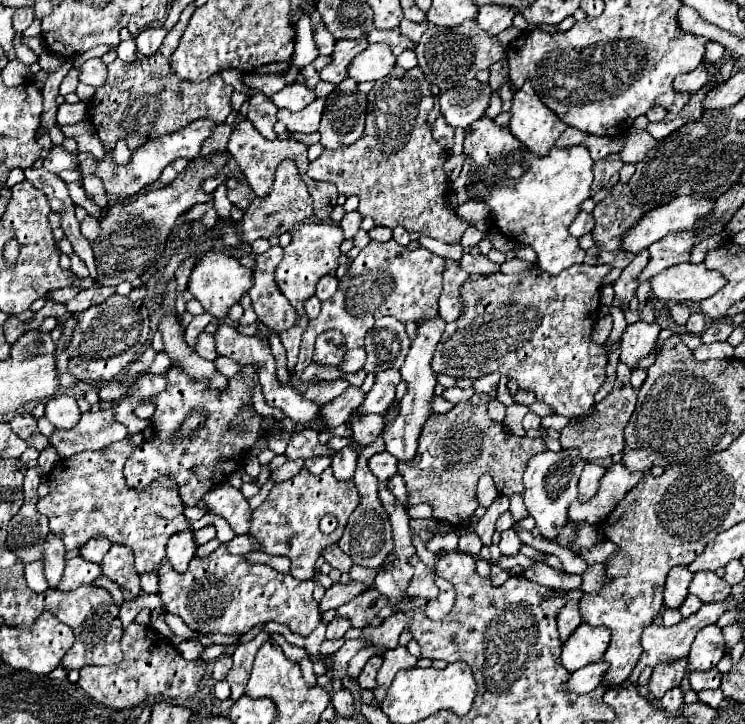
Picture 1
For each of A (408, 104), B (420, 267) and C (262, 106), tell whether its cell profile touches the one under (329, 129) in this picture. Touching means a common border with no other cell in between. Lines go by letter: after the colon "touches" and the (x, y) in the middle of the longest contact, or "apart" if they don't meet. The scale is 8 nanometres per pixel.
A: touches (361, 134)
B: apart
C: apart

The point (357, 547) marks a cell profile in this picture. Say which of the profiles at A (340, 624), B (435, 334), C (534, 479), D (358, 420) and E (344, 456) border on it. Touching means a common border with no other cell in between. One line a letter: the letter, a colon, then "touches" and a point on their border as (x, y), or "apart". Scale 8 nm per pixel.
A: apart
B: touches (384, 441)
C: apart
D: touches (374, 441)
E: touches (356, 466)

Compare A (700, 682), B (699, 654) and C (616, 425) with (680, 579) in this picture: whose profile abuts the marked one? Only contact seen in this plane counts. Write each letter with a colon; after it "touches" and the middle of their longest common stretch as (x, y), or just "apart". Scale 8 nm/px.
A: apart
B: apart
C: apart

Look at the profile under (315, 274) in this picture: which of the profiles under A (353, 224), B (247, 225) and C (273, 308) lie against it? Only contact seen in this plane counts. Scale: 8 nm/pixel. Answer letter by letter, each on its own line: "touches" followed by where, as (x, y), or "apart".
A: touches (342, 230)
B: touches (297, 226)
C: touches (284, 295)

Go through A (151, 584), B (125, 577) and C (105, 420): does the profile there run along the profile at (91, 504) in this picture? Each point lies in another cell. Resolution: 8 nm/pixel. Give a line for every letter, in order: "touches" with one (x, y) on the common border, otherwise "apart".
A: touches (148, 571)
B: touches (132, 556)
C: touches (95, 449)

